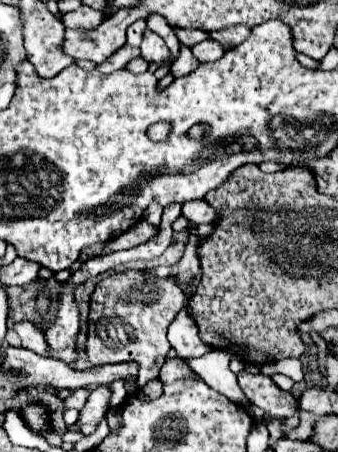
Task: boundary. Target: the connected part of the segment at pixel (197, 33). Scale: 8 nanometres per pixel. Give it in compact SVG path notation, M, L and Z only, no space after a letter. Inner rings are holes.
M174 29L176 37L187 46L192 46L206 39L211 39L208 32L192 29Z

